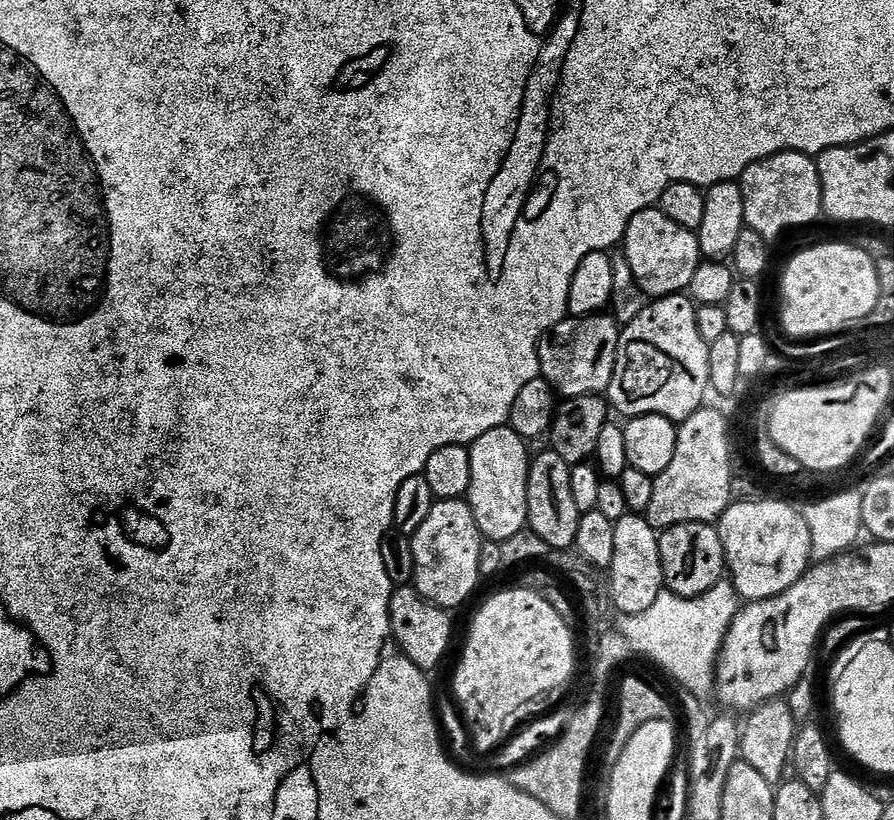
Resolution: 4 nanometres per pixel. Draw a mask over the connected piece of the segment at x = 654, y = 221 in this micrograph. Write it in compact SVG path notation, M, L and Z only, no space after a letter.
M656 206L630 218L622 251L626 262L630 262L630 270L634 270L634 278L638 278L638 286L642 286L644 295L649 298L683 293L690 286L690 278L694 278L694 270L702 263L697 233L678 226L678 222L670 222Z

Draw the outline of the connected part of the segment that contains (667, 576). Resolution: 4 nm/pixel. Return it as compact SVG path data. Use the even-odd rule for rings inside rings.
M686 522L663 529L659 537L662 574L667 591L682 598L694 598L706 594L706 590L710 590L718 581L725 579L724 547L719 527L715 523Z

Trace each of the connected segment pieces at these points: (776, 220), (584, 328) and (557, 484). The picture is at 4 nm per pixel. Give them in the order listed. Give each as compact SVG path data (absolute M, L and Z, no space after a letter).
M779 152L754 162L738 181L746 206L744 223L762 238L775 242L791 228L804 228L821 219L824 203L816 161L807 152Z
M610 314L565 318L540 339L540 376L564 398L607 393L621 331L621 325Z
M545 450L531 457L528 466L528 528L546 542L549 549L568 550L578 538L580 511L574 503L570 490L572 465L562 458L562 454Z

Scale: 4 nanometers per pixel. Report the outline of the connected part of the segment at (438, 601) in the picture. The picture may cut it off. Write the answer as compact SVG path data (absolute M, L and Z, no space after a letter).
M467 499L436 500L433 503L430 515L412 537L412 549L414 550L414 587L425 598L445 610L453 610L459 604L468 600L468 595L476 588L476 583L482 580L479 572L479 548L482 541L478 526L474 522L472 507Z

